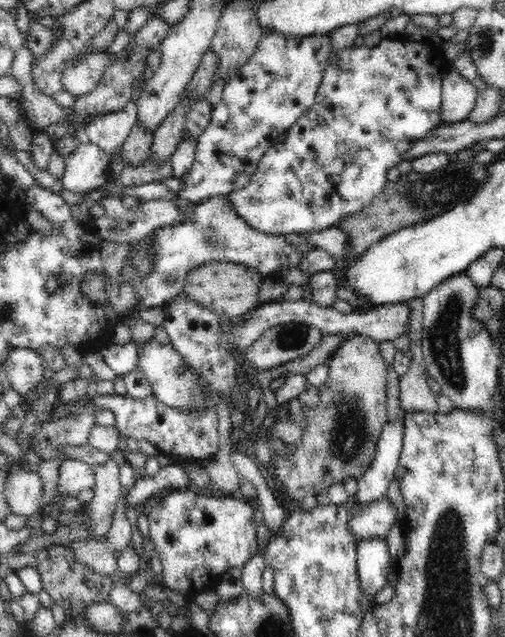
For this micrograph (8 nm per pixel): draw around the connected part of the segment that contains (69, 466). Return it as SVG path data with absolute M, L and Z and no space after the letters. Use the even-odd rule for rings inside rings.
M67 458L59 469L59 483L55 499L60 496L76 497L85 489L93 489L93 487L95 487L95 474L93 474L91 464Z

